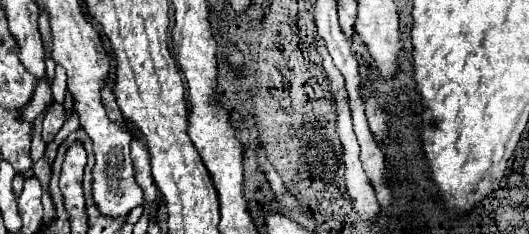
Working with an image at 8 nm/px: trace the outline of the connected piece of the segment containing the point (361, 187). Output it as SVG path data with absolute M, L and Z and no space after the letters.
M315 36L317 38L317 52L321 54L321 60L323 60L323 66L325 66L325 72L329 76L329 82L331 82L331 90L335 92L335 100L337 100L337 134L341 138L341 144L343 144L343 164L345 164L345 180L347 180L347 192L349 196L353 198L353 206L357 210L359 216L363 218L371 218L379 212L379 206L377 206L377 198L373 194L373 188L365 176L365 170L361 166L361 160L359 160L359 144L357 144L357 138L355 138L355 132L353 132L353 124L351 124L351 114L349 114L349 100L347 100L347 92L345 92L345 80L341 76L341 72L333 66L333 60L325 48L325 42L321 40L321 36Z

